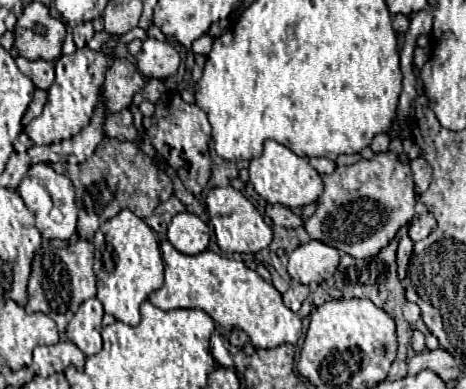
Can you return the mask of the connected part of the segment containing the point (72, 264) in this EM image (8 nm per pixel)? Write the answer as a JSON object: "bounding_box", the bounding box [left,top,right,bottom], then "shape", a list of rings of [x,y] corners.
{"bounding_box":[26,240,96,334],"shape":[[[76,240],[76,242],[70,242],[66,248],[52,248],[48,242],[44,242],[42,248],[38,250],[38,254],[34,256],[34,262],[32,262],[32,274],[30,274],[30,282],[28,282],[30,300],[26,304],[26,312],[30,312],[30,314],[42,312],[42,314],[50,316],[58,324],[60,334],[64,334],[70,318],[80,308],[80,304],[88,298],[96,296],[96,276],[94,276],[92,266],[94,266],[94,246],[92,246],[92,242]]]}

